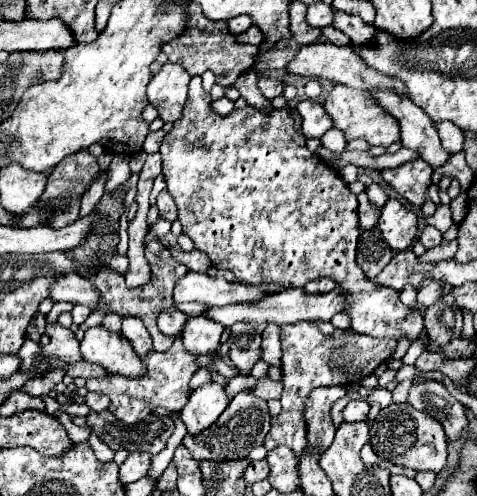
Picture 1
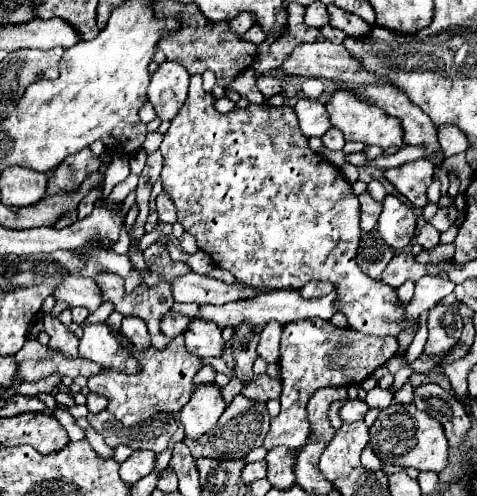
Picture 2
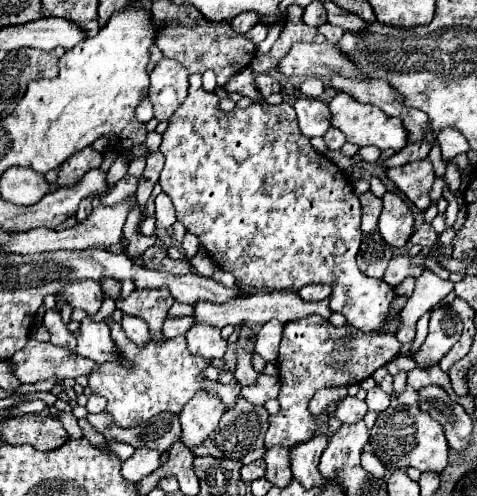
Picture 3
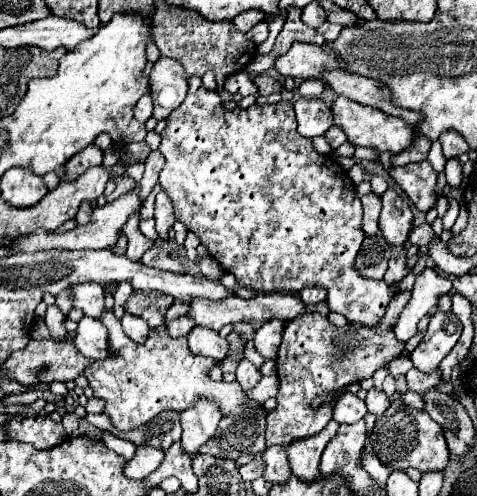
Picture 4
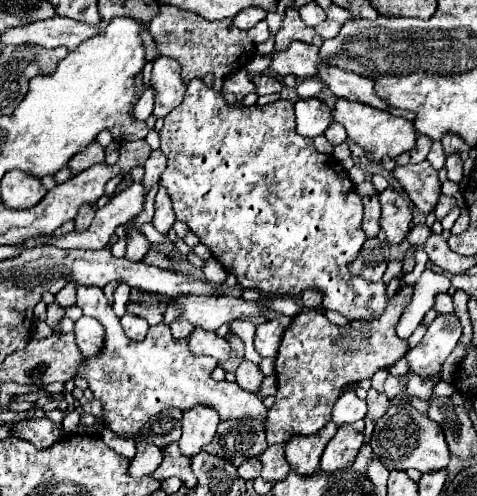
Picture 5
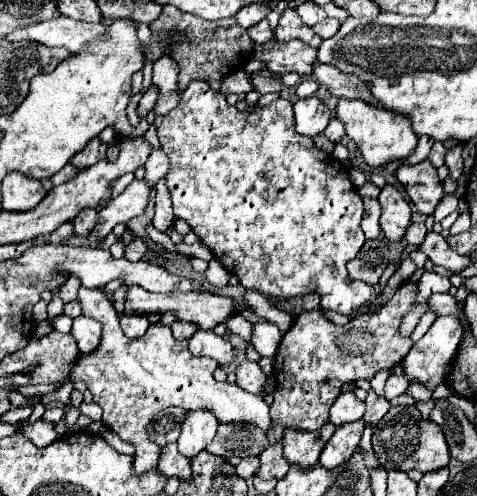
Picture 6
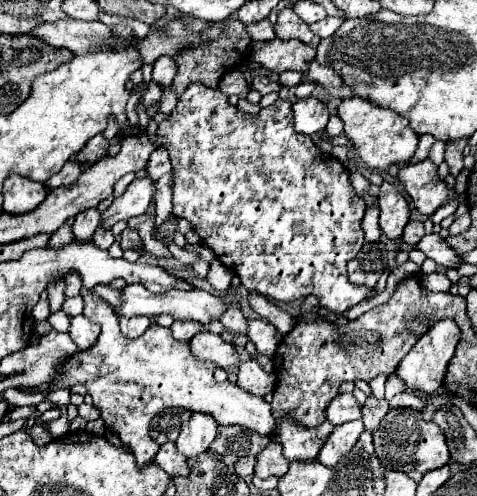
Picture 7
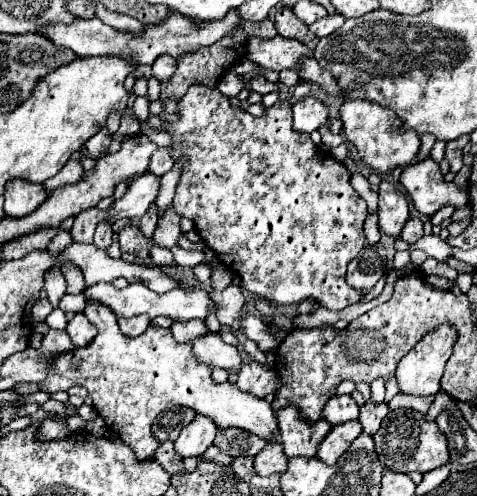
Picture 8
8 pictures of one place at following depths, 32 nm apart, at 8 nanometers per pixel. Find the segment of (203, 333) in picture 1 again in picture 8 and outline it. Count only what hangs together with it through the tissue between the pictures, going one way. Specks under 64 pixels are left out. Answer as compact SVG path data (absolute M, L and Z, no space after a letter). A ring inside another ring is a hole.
M220 334L200 336L200 340L192 342L192 352L200 362L212 364L214 368L238 370L242 366L242 358L240 358L240 352L236 350L236 346L222 342Z

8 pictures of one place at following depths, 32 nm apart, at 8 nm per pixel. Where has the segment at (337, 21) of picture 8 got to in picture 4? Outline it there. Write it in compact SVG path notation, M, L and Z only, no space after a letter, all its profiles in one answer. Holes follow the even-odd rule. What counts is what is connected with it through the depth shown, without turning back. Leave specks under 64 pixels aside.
M324 22L322 26L318 26L318 32L326 38L326 42L332 42L340 36L342 32L342 26L340 24L332 24L332 22Z

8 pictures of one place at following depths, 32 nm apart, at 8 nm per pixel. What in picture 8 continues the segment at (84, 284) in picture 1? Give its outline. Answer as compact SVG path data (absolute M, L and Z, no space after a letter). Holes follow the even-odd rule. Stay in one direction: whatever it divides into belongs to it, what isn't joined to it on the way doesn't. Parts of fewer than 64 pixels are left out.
M87 301L83 313L98 328L98 336L94 338L94 342L86 348L76 348L76 352L72 350L72 352L66 352L66 354L54 358L50 364L48 378L42 384L18 384L18 388L16 388L18 394L34 394L38 390L52 394L52 392L68 390L74 384L84 386L88 390L88 394L92 396L94 408L98 408L98 414L104 418L106 426L112 428L114 432L118 432L118 438L136 452L138 460L148 460L154 456L154 452L158 448L158 440L152 434L152 422L154 422L156 414L160 414L162 410L166 410L170 406L186 406L198 414L210 416L218 428L242 428L248 432L256 432L256 436L260 436L264 440L278 440L280 430L278 430L278 422L272 412L272 406L262 398L240 392L240 388L236 388L236 384L216 384L212 380L212 368L208 368L208 364L198 362L196 356L192 354L192 346L176 342L168 328L150 326L142 336L128 338L120 332L116 314L104 304Z

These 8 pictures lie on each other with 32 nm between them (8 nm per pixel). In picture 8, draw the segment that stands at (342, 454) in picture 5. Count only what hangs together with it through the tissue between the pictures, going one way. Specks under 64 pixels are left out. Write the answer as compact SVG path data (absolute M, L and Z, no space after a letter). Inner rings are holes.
M358 420L334 426L332 432L320 444L318 458L324 460L324 464L334 464L352 446L352 442L360 436L360 432L362 432L362 424Z

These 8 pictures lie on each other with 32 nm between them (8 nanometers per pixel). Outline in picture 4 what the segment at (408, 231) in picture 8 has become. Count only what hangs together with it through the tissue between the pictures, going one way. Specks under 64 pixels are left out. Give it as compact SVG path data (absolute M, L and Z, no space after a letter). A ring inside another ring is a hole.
M422 224L422 226L418 226L418 228L414 228L412 230L412 234L410 234L410 238L408 238L408 242L410 244L416 244L416 246L420 246L422 250L432 242L436 238L436 234L434 234L434 230L432 230L432 226L430 224Z

